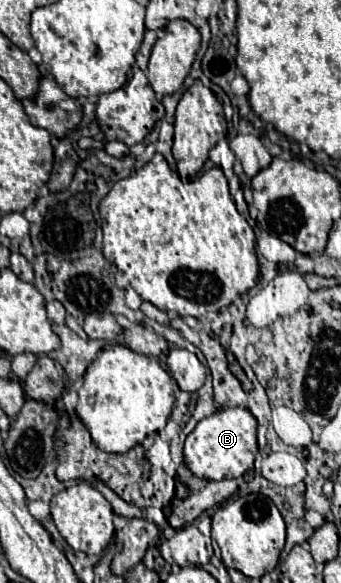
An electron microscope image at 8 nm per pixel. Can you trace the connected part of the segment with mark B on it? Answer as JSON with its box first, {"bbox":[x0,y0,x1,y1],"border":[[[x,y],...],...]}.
{"bbox":[184,408,256,480],"border":[[[220,408],[212,416],[202,418],[196,428],[188,434],[184,442],[184,464],[188,470],[202,480],[224,480],[224,478],[238,478],[244,476],[248,470],[254,468],[254,454],[256,454],[256,420],[246,408]]]}

